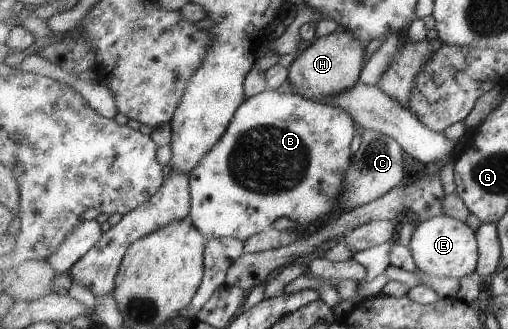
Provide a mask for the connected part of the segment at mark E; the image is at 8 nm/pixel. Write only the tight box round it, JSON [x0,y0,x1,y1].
[409,215,480,278]

